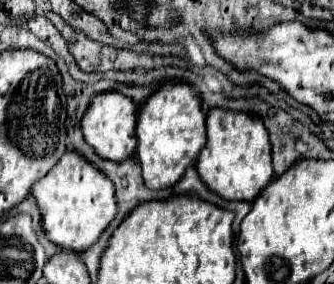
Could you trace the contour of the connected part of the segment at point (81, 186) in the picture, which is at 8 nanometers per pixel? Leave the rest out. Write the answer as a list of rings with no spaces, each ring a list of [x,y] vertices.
[[[66,151],[52,171],[48,171],[48,175],[32,187],[32,195],[36,197],[46,237],[54,245],[76,253],[82,253],[94,245],[116,215],[114,183],[110,183],[110,179],[106,179],[98,167],[82,159],[82,155],[76,151]]]

